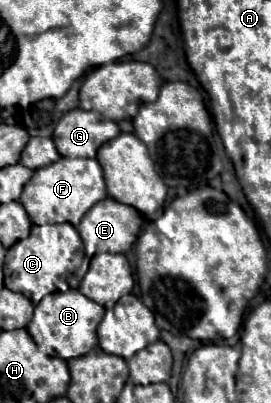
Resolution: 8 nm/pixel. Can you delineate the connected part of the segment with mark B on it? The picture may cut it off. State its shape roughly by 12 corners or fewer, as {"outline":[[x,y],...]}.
{"outline":[[80,290],[48,294],[26,326],[40,352],[88,354],[104,306]]}

